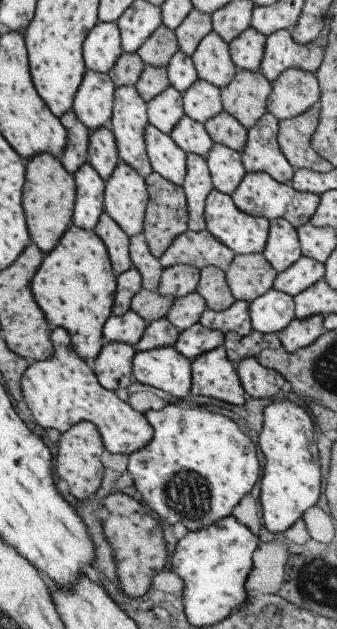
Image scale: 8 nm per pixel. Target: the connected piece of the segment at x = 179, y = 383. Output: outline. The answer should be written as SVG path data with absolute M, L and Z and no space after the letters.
M174 346L138 351L133 357L133 375L140 383L184 399L191 392L191 362Z

